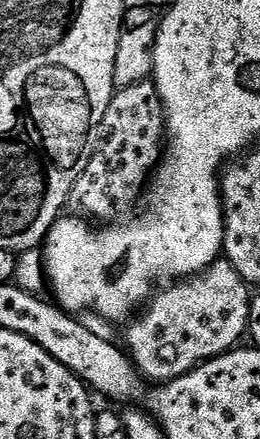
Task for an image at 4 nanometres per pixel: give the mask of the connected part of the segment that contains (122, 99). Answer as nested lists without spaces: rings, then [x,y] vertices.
[[[152,81],[120,87],[111,104],[107,104],[107,112],[96,128],[87,168],[83,168],[83,176],[79,176],[71,188],[68,209],[86,220],[98,218],[101,224],[113,224],[132,215],[138,209],[137,201],[141,198],[145,181],[147,186],[163,157],[166,138],[165,110]]]

